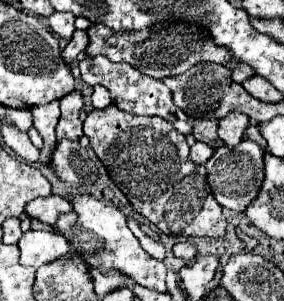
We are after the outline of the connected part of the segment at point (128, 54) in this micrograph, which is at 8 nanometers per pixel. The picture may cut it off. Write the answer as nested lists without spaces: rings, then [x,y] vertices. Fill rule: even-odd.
[[[183,22],[157,24],[149,30],[133,30],[133,32],[111,32],[111,28],[105,28],[105,24],[93,24],[89,26],[87,36],[89,36],[89,44],[85,48],[85,58],[95,58],[101,54],[101,56],[107,56],[111,62],[131,64],[133,68],[153,78],[167,78],[167,76],[181,74],[199,62],[237,64],[237,72],[233,72],[233,80],[239,84],[253,76],[253,72],[249,72],[245,64],[233,60],[233,56],[229,56],[229,52],[225,52],[223,48],[217,48],[207,32]]]

